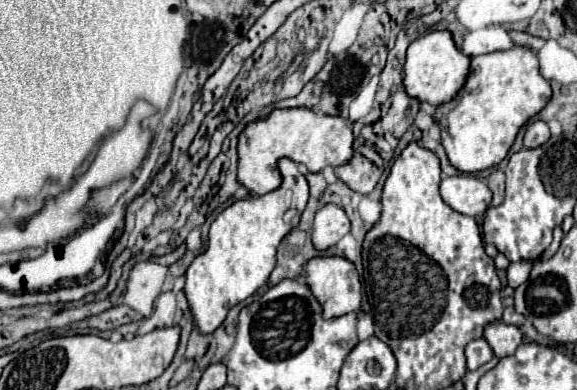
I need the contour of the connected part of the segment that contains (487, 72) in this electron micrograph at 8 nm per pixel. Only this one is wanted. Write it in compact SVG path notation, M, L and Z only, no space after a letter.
M527 46L491 52L471 58L471 76L459 94L437 108L441 142L449 162L467 174L497 166L515 142L523 124L539 114L551 98L551 86L539 72L537 56Z

